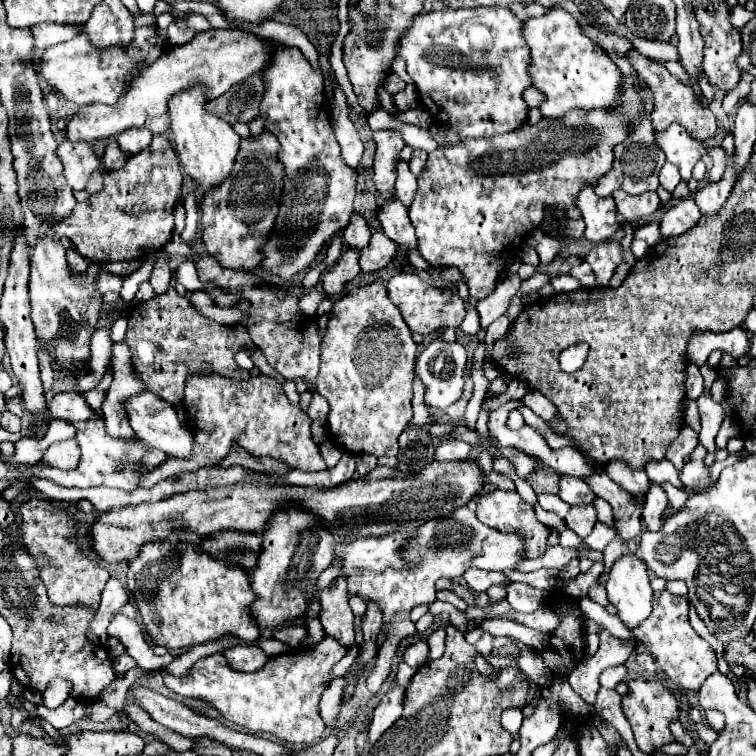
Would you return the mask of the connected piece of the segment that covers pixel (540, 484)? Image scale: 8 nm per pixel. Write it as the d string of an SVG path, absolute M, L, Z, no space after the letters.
M538 462L538 470L528 478L528 482L532 484L534 492L540 494L540 492L550 492L550 494L558 494L558 472L550 470L546 464L544 464L544 470Z

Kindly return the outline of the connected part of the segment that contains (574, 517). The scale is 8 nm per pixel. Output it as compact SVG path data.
M570 506L570 512L564 516L566 528L576 532L580 538L586 538L596 522L598 520L594 506Z

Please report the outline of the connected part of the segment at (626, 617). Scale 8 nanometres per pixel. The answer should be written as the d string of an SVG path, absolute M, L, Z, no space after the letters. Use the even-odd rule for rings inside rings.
M636 554L620 556L608 572L608 600L618 608L618 616L628 628L638 626L652 612L650 572Z

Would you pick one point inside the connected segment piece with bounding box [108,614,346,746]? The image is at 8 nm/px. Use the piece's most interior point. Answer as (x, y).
(282, 697)

